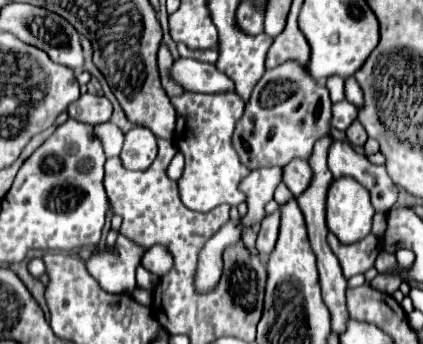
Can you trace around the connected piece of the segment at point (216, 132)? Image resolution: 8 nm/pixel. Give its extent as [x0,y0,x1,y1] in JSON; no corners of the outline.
[172,92,248,212]

